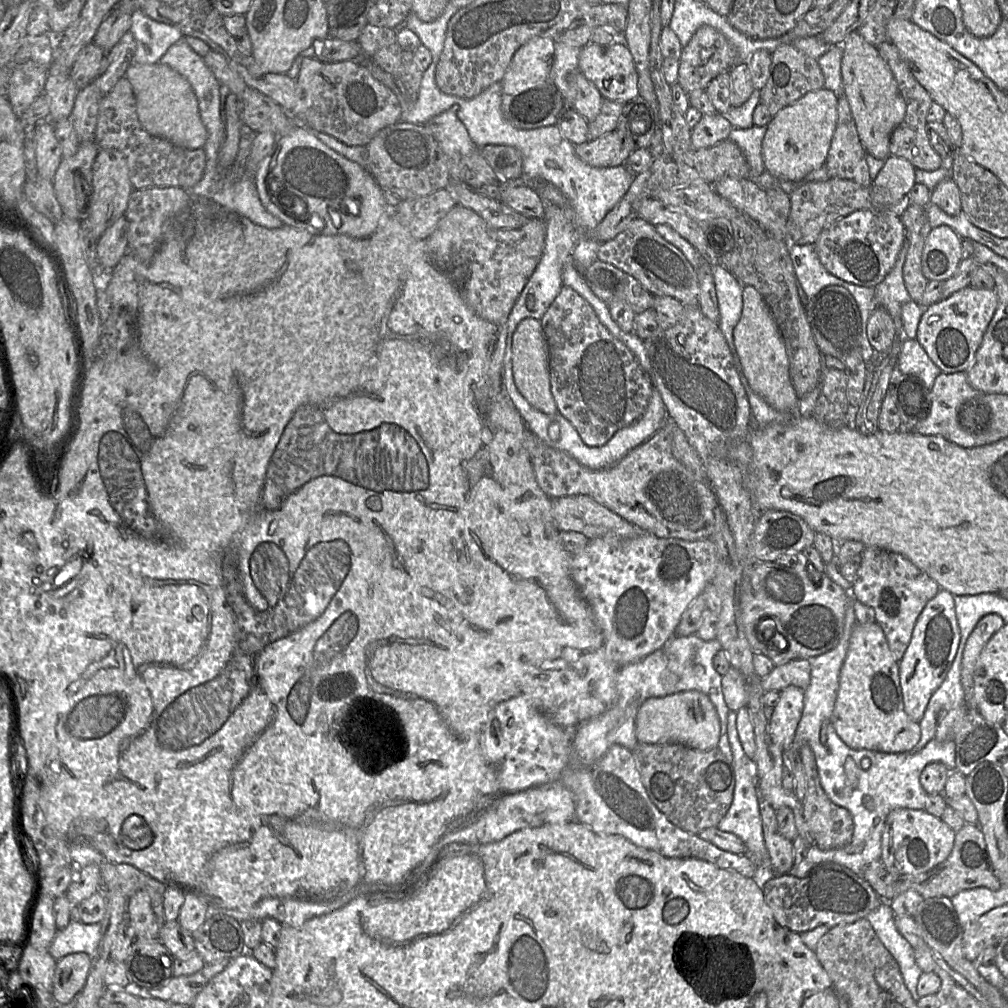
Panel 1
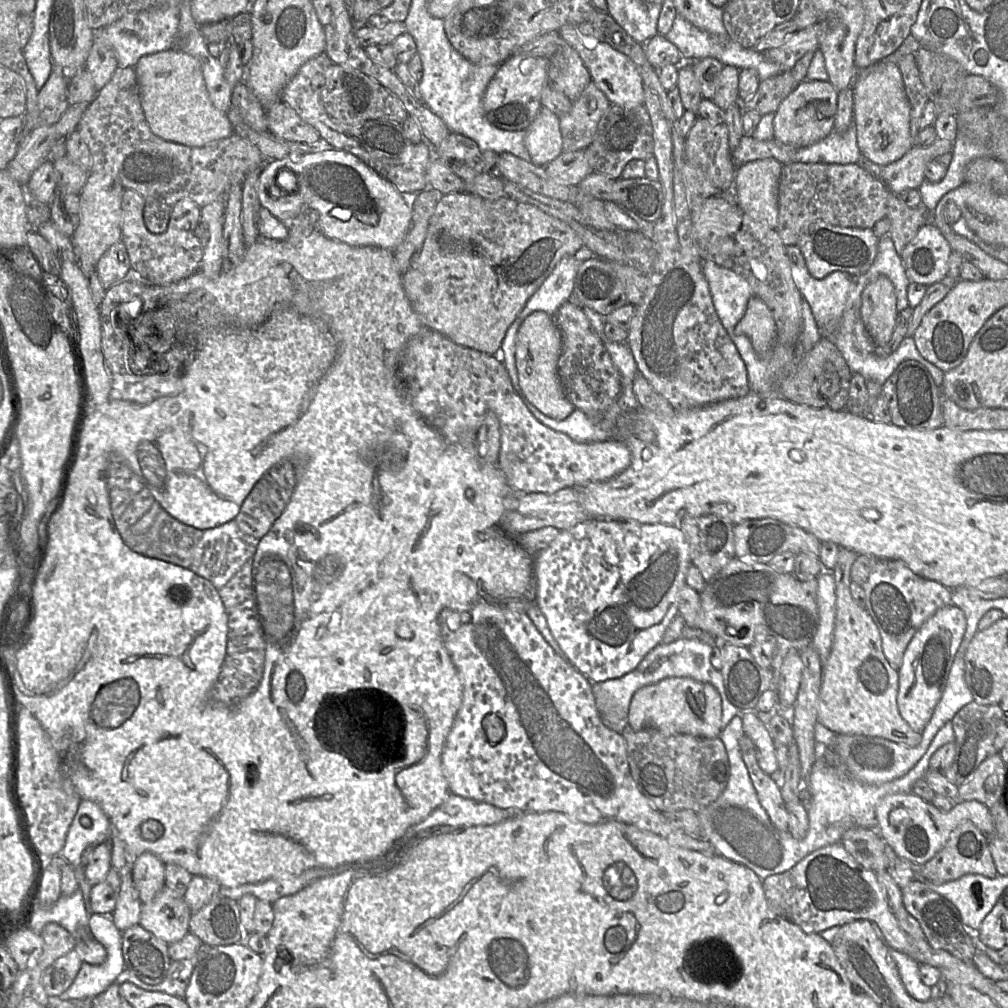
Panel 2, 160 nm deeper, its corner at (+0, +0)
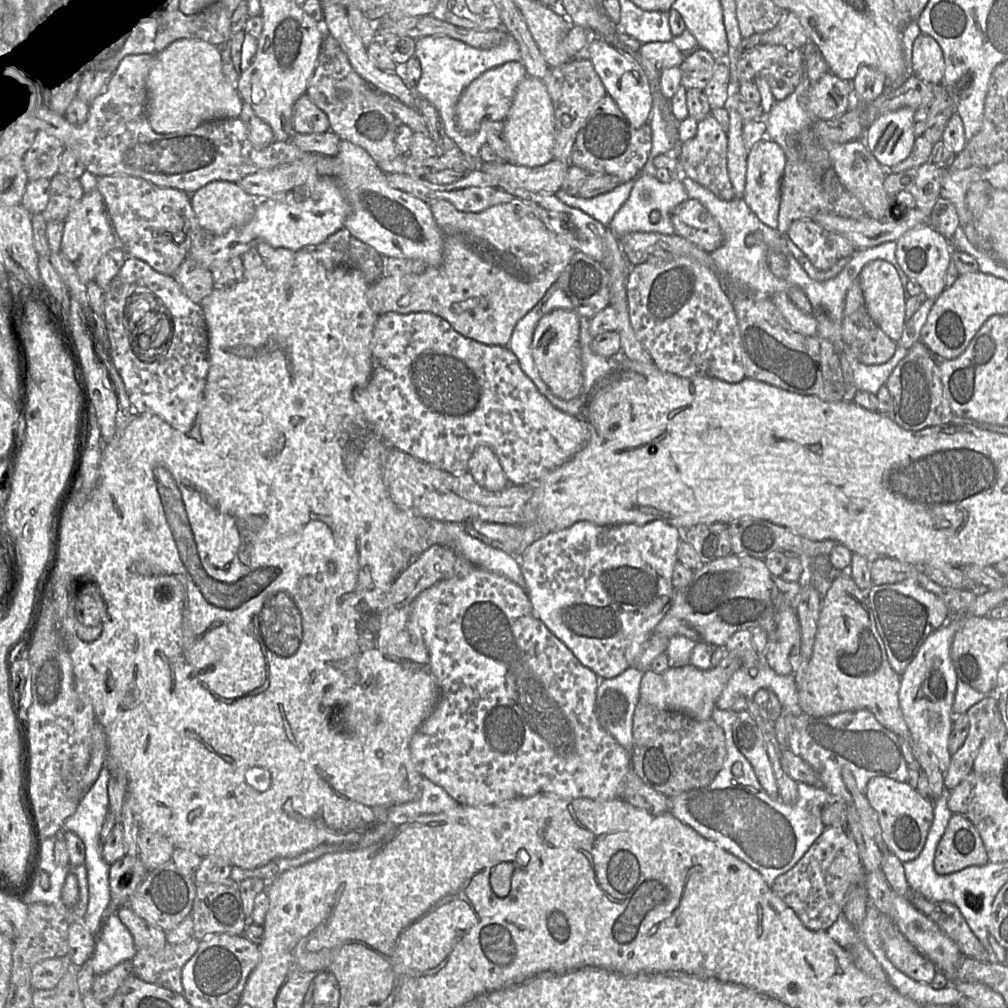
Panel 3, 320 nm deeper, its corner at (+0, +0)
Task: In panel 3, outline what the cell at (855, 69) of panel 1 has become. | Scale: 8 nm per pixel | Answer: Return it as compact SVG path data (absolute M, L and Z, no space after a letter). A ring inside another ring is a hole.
M909 107L882 114L865 132L867 148L887 172L911 153L916 139L914 114Z

